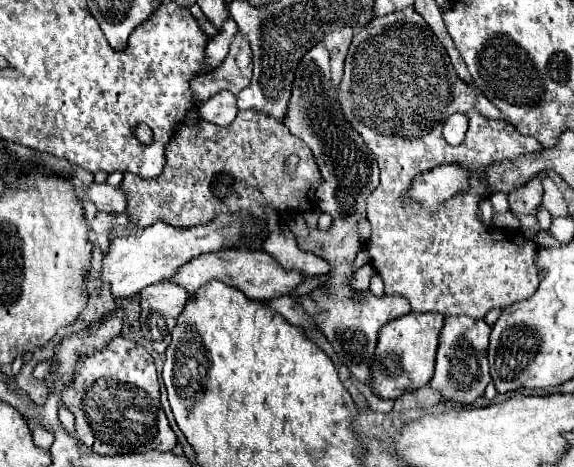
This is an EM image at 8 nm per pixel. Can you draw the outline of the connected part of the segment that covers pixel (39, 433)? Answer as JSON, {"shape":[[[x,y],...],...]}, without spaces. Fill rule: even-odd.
{"shape":[[[35,428],[35,430],[33,430],[33,440],[35,440],[35,444],[37,444],[39,448],[49,450],[51,444],[53,444],[53,434],[47,432],[45,428]]]}

